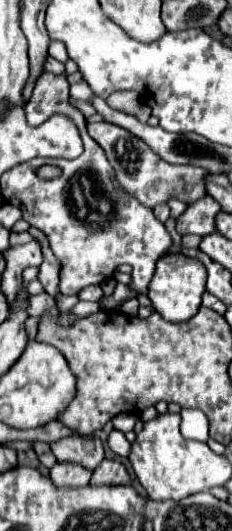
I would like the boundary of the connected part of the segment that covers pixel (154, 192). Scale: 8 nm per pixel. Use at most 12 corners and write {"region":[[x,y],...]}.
{"region":[[88,124],[120,186],[146,206],[206,196],[206,170],[166,164],[140,138]]}

